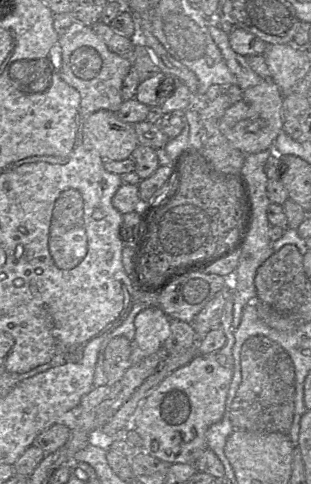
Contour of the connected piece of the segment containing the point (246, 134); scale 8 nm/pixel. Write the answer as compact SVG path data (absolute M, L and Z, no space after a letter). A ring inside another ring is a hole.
M272 79L243 91L240 101L232 103L219 121L219 130L229 143L244 154L260 153L273 148L281 131L283 94Z

